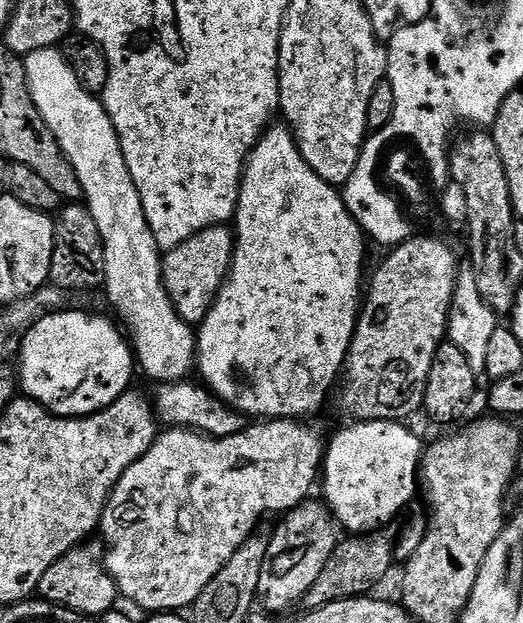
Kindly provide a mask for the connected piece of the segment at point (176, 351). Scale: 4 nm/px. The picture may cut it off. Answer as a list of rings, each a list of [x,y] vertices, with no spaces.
[[[59,48],[33,50],[33,54],[23,60],[23,65],[27,71],[29,94],[41,118],[45,118],[45,126],[53,130],[53,138],[57,138],[65,158],[69,158],[83,187],[82,199],[93,214],[93,222],[97,222],[97,230],[101,230],[101,242],[105,246],[105,293],[119,307],[120,314],[131,323],[131,328],[135,331],[133,352],[137,357],[138,367],[142,371],[144,368],[155,382],[174,384],[186,381],[190,377],[187,375],[193,372],[197,364],[197,332],[179,317],[165,290],[161,249],[157,246],[157,238],[153,238],[153,230],[149,230],[145,206],[141,206],[141,194],[137,194],[133,174],[129,174],[129,166],[125,166],[125,154],[121,150],[117,130],[113,130],[113,122],[103,108],[102,99],[83,89],[77,74],[73,74],[66,55]]]

